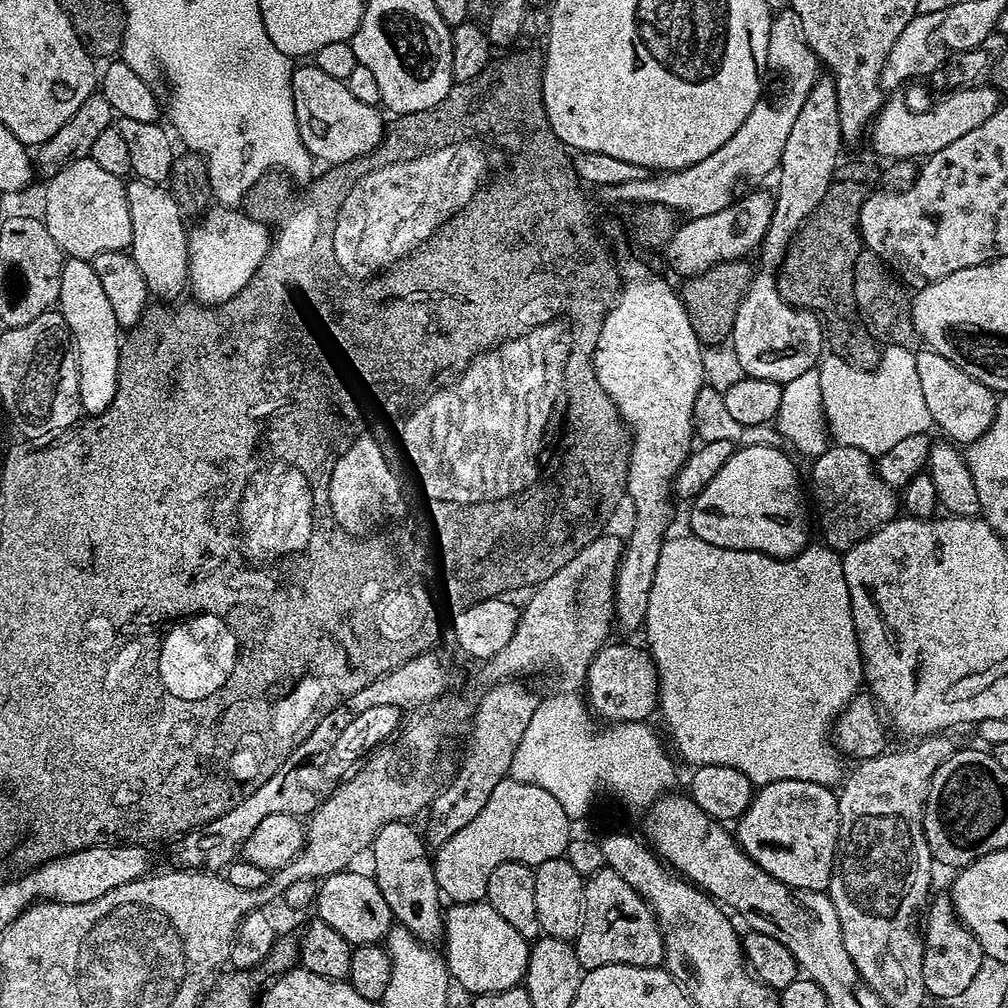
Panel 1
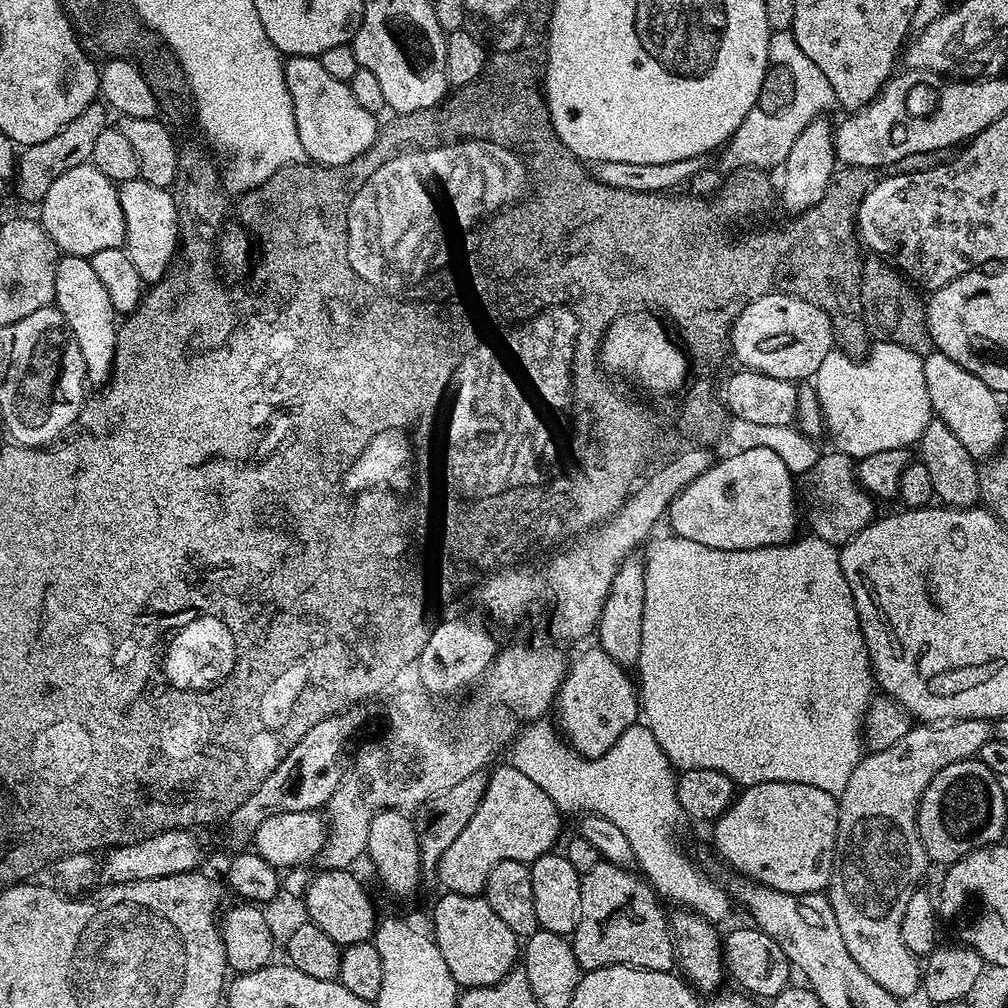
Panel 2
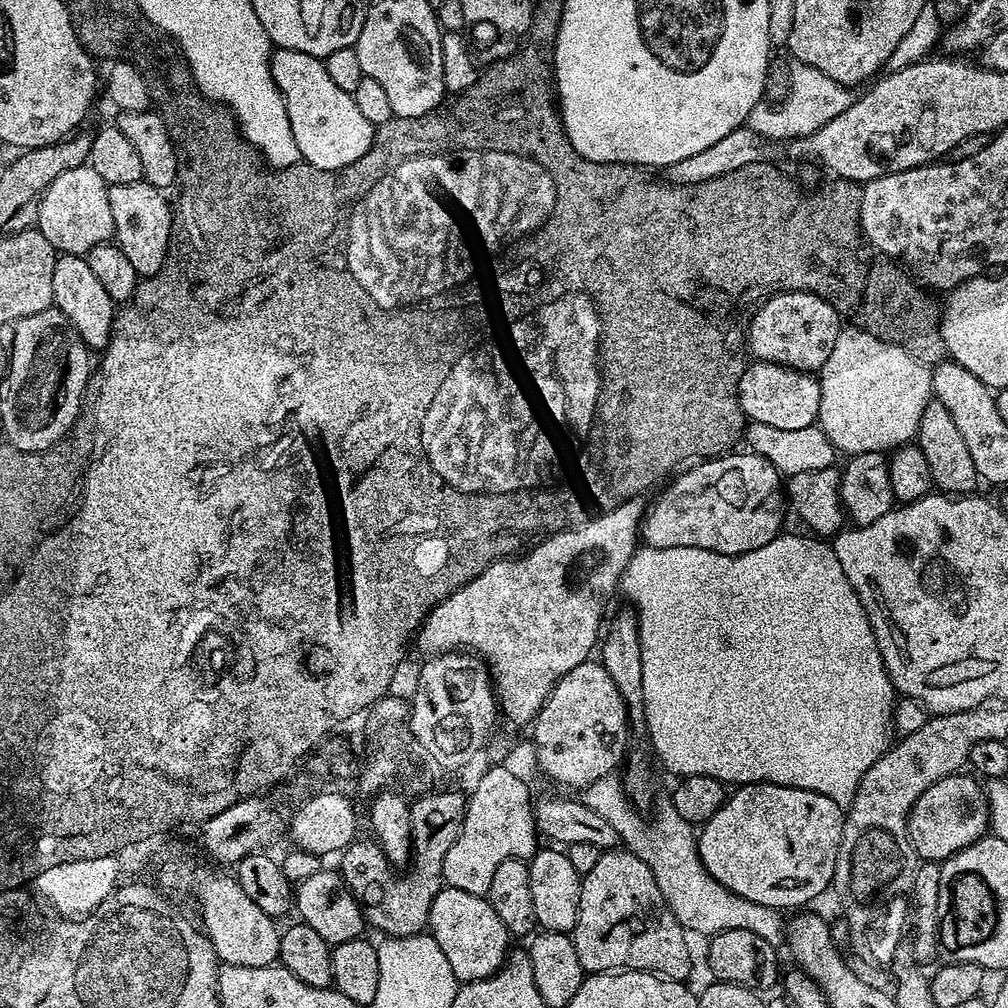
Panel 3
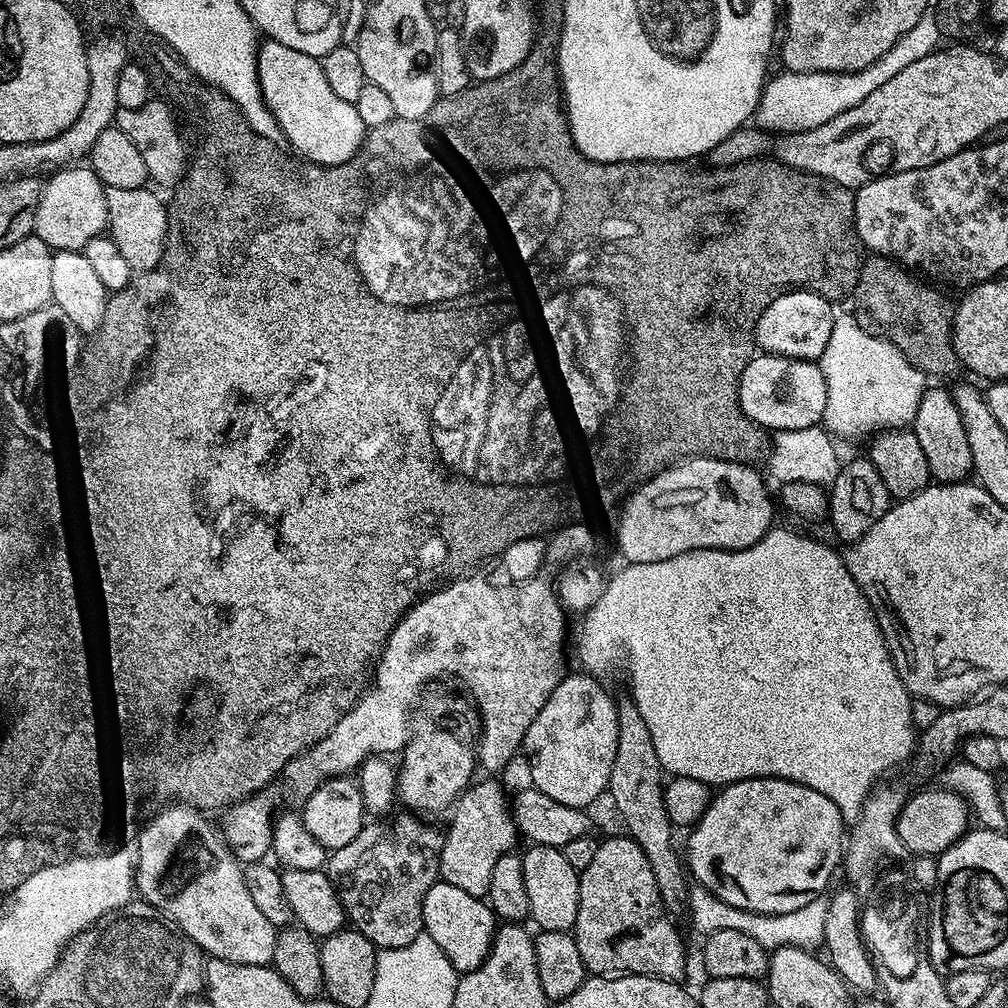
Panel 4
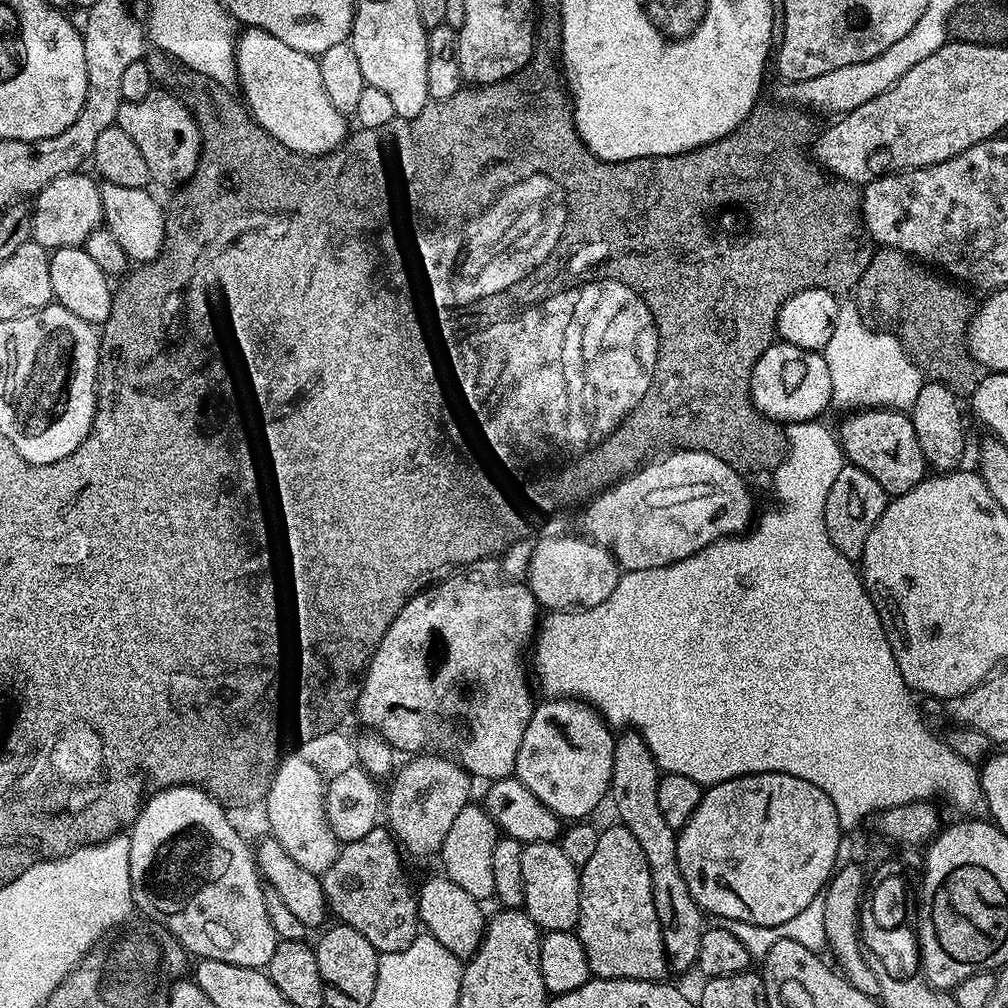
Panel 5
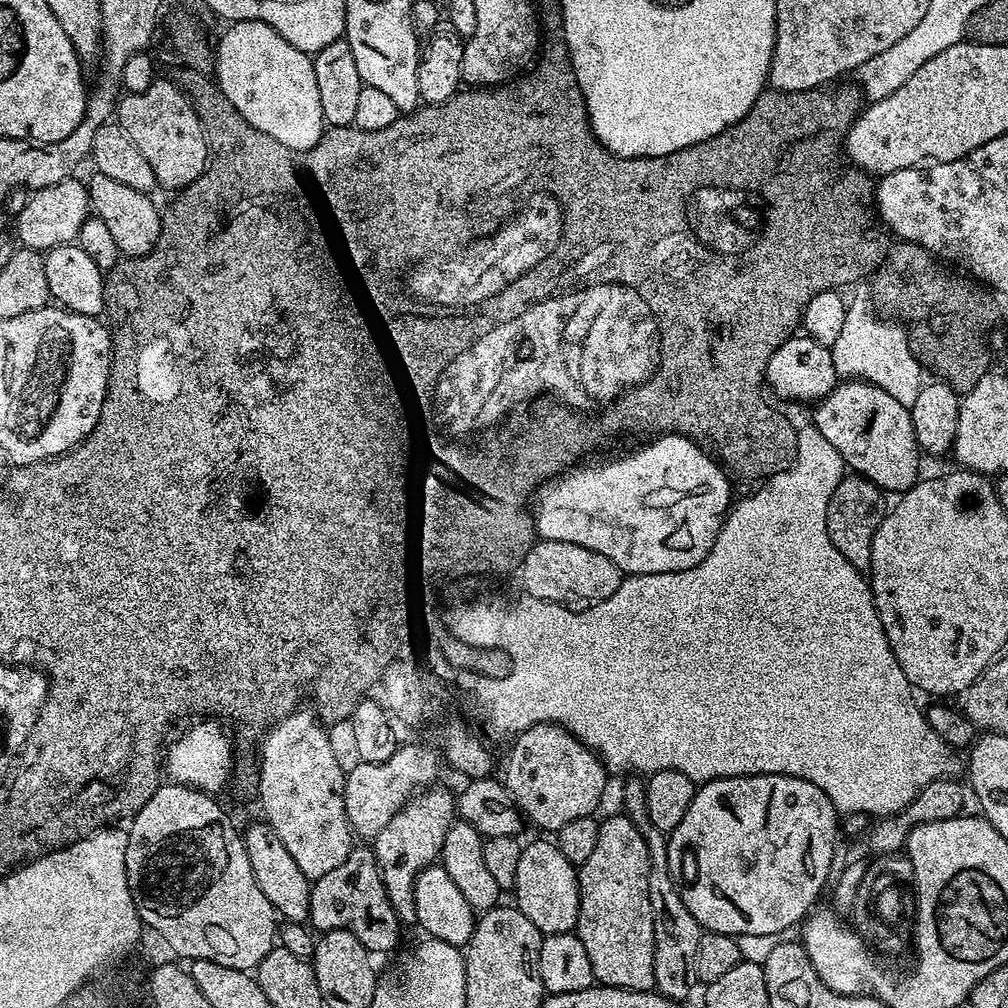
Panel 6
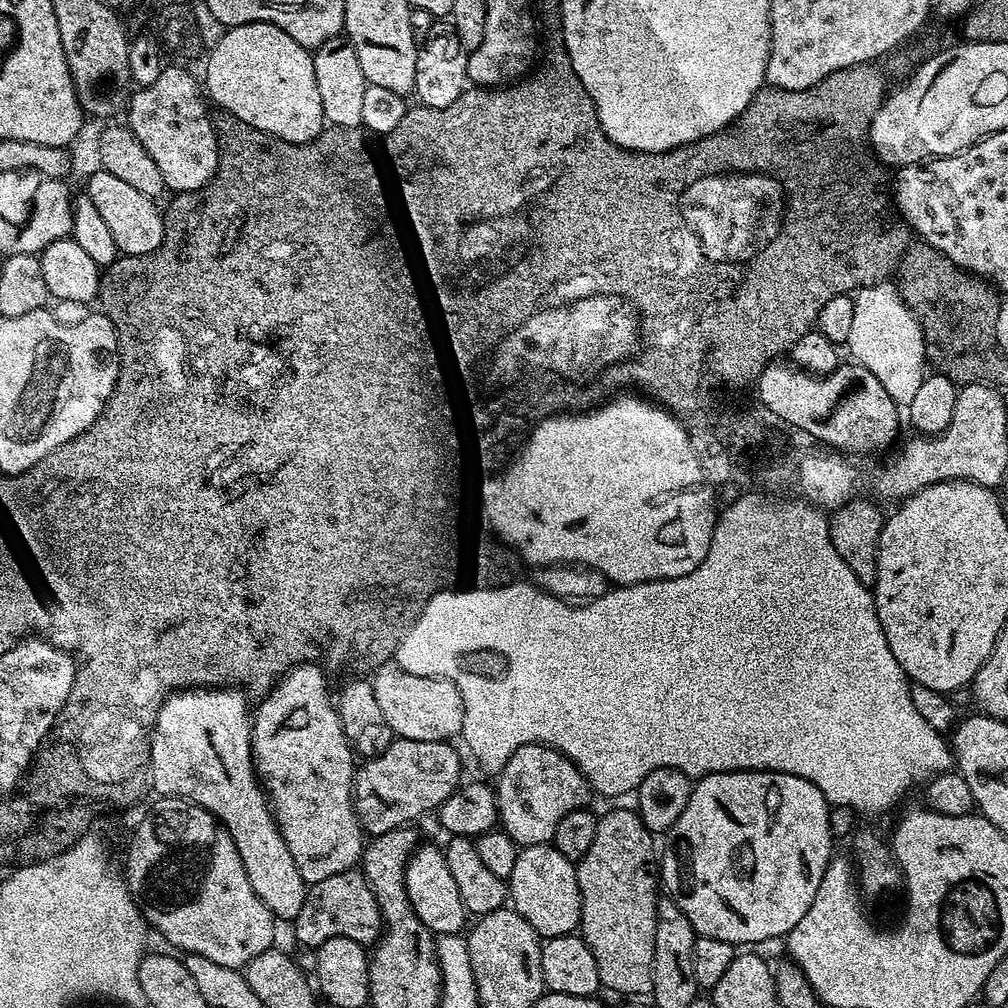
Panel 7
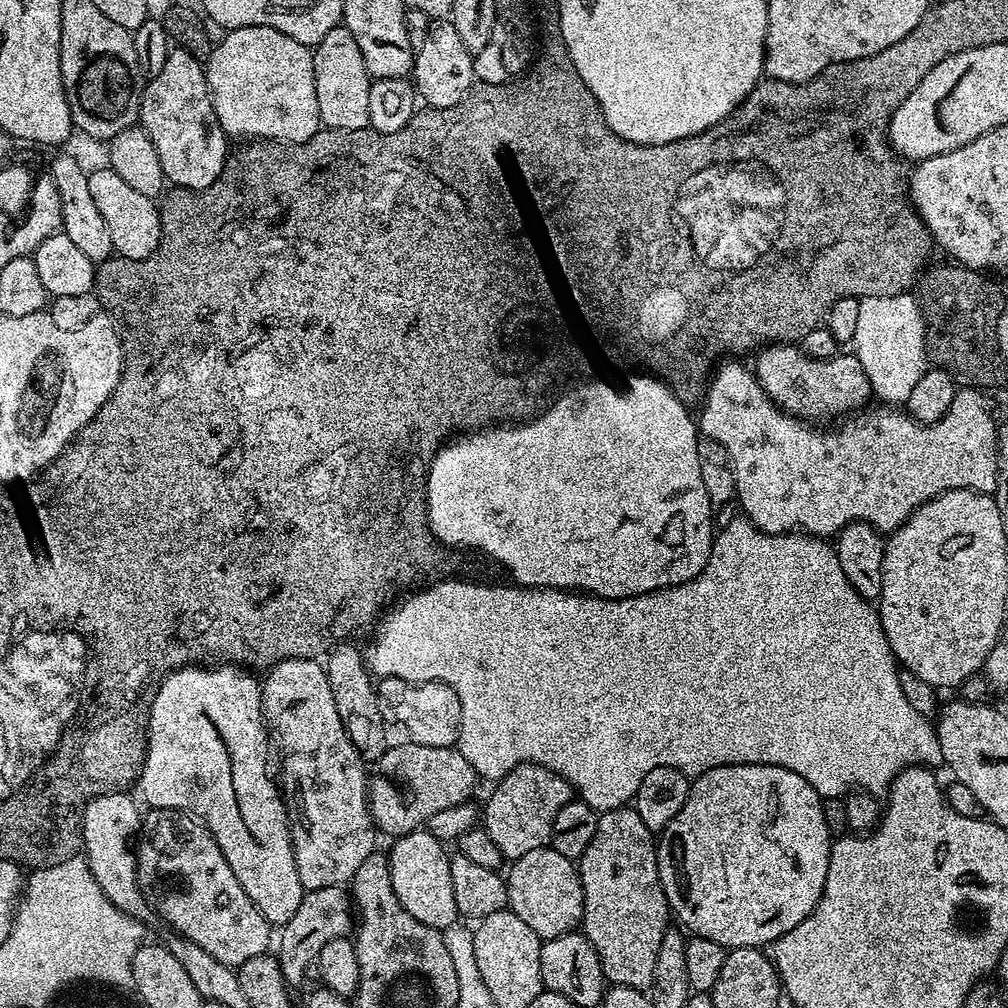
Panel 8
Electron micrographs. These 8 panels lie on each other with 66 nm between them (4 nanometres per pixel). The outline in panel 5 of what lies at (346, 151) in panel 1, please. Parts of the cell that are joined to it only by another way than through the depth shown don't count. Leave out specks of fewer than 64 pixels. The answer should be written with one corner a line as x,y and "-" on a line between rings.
245,27
239,33
236,42
236,78
238,92
248,111
252,113
256,123
268,131
282,146
291,152
301,152
304,156
321,156
323,152
333,152
344,143
349,135
350,127
345,113
334,110
326,90
322,87
322,70
319,59
302,50
294,50
294,46
286,46
274,34
266,34
261,28

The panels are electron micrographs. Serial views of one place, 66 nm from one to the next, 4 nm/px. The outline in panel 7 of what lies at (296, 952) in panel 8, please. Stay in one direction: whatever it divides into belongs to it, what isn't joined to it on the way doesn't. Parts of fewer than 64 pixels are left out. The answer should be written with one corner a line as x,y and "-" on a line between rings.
355,867
347,868
342,874
330,874
330,878
322,878
322,882
311,885
305,891
302,910
298,910
294,927
296,927
296,940
301,944
301,949
315,950
320,947
322,942
326,942
335,936
349,936
354,938
354,942
365,946
375,945
380,939
380,933
384,926
384,919
378,910
378,904
374,894
368,885
368,879
363,871

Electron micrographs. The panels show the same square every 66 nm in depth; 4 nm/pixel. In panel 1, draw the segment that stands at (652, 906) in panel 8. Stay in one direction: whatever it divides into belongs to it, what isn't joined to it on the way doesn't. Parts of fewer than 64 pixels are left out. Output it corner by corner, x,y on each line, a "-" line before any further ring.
610,867
598,870
584,881
584,921
582,930
577,934
574,947
578,954
581,969
587,970
598,966
642,966
658,968
664,964
664,938
660,934
660,924
647,904
630,882
618,878
618,874

